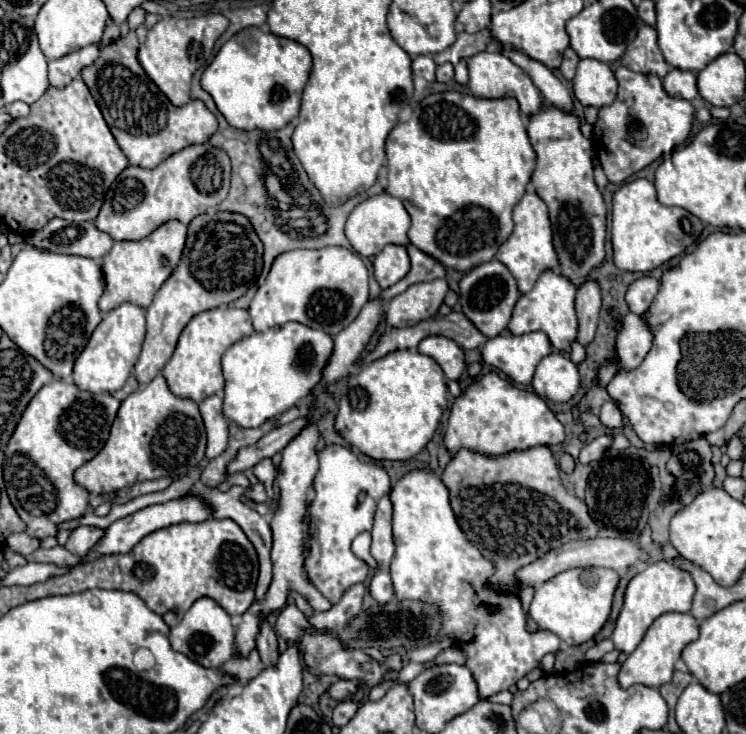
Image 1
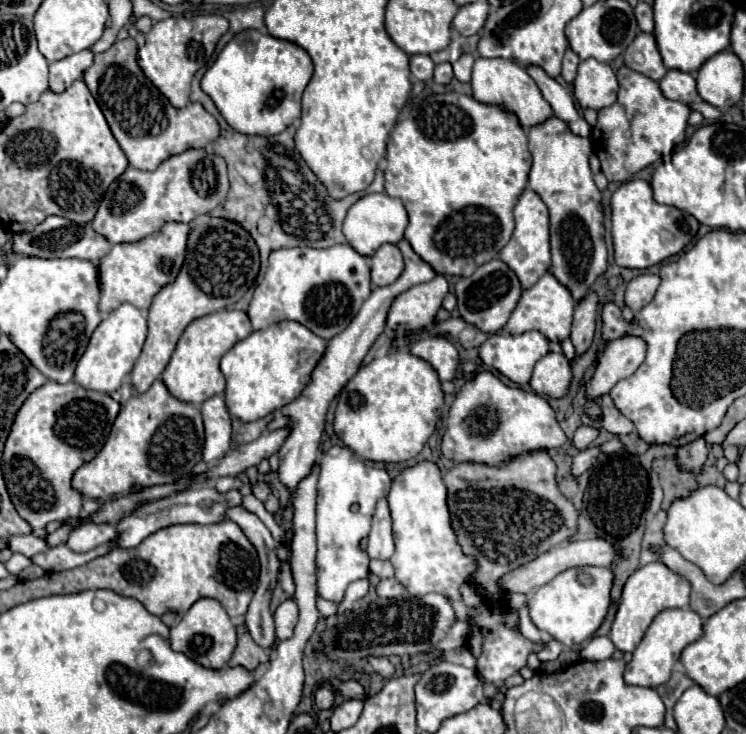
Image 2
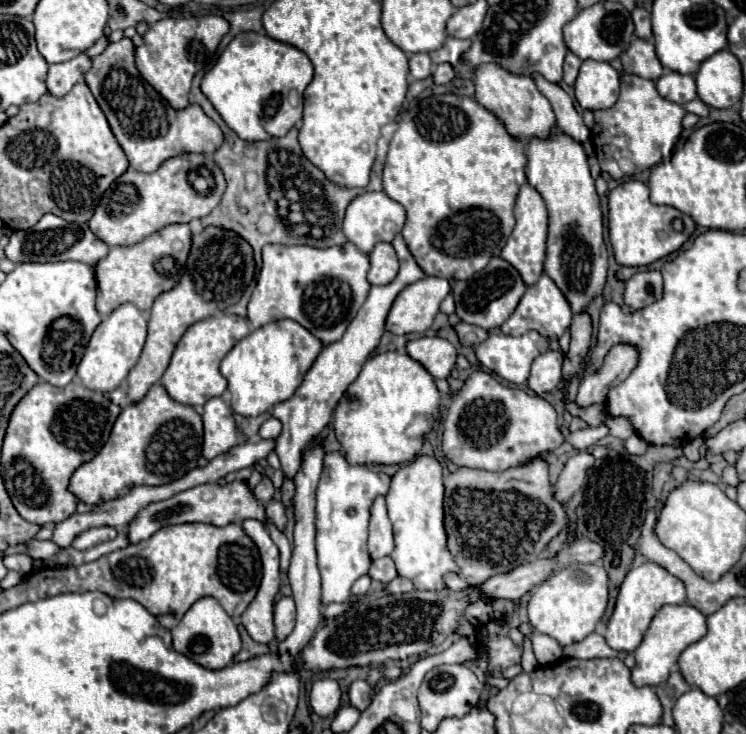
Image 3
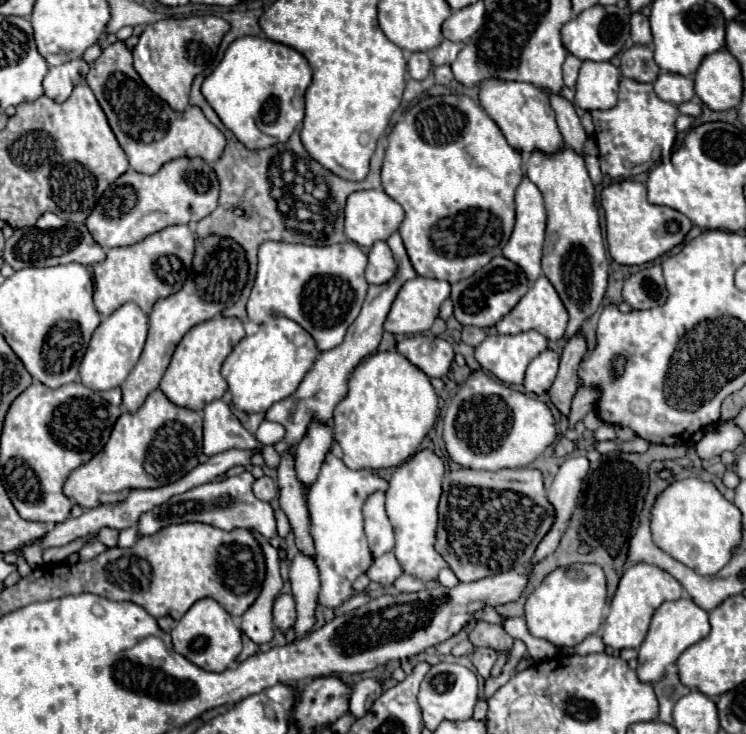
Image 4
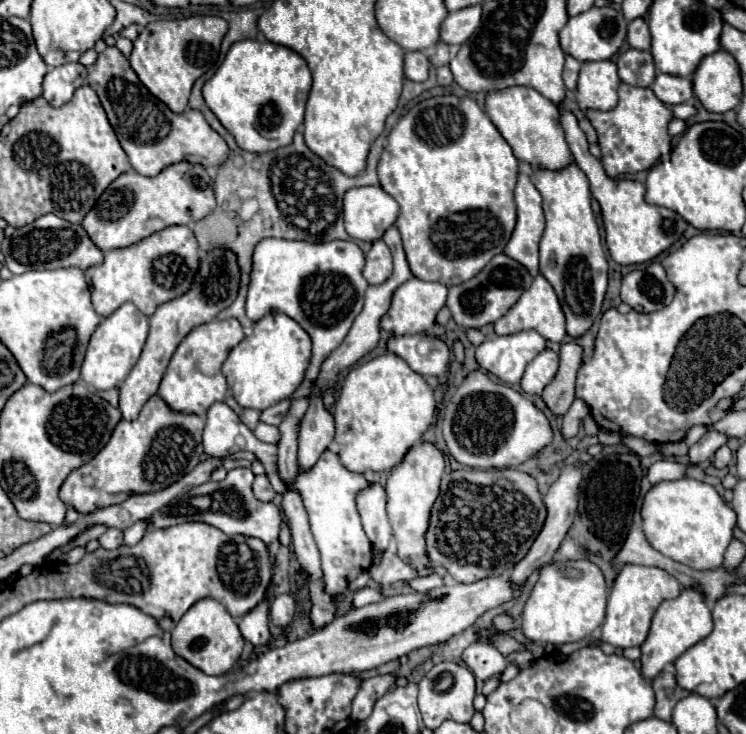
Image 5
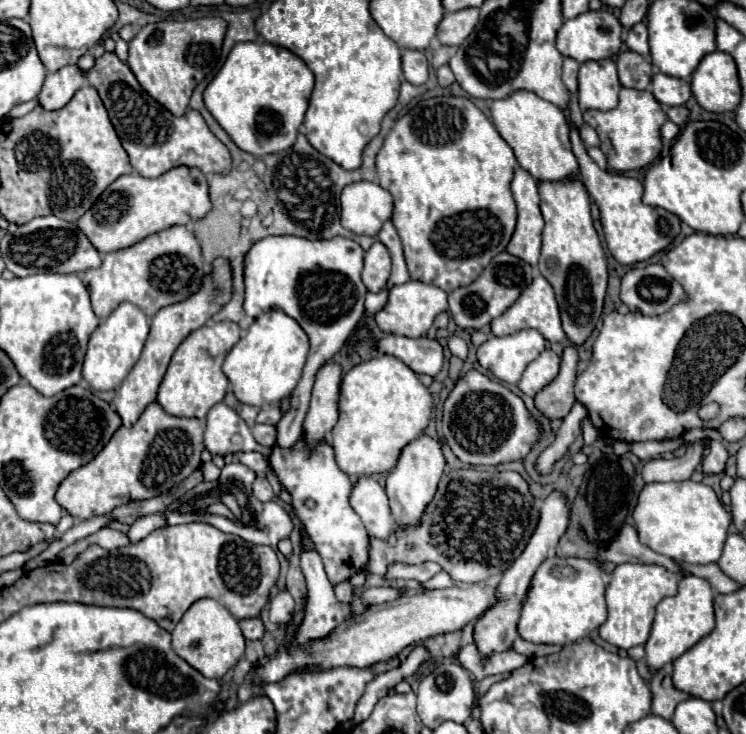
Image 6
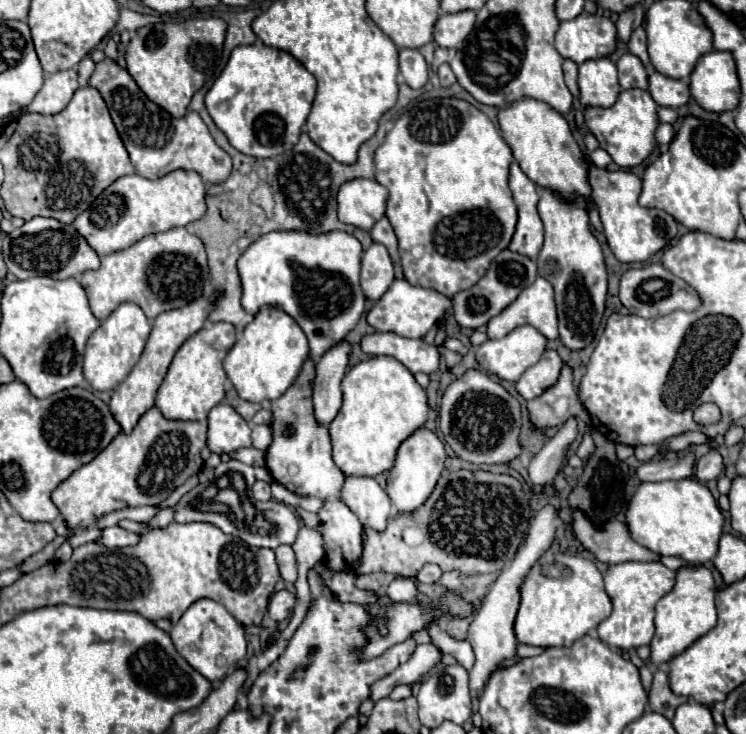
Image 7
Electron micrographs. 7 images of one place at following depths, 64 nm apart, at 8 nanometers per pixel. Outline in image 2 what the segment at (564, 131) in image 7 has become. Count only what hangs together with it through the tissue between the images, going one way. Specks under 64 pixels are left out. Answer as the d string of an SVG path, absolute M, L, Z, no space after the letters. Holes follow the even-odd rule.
M478 56L474 60L472 66L472 94L476 100L484 102L484 104L498 104L504 106L506 110L512 110L520 124L530 128L532 124L538 124L540 120L546 120L548 116L552 116L552 108L550 104L544 100L542 92L536 88L534 80L526 74L526 70L518 64L514 64L512 60L504 60L504 58L482 58Z

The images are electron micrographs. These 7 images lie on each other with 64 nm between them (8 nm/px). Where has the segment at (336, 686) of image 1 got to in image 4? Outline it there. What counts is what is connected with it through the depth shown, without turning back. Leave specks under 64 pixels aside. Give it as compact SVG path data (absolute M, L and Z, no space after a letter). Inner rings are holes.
M364 678L354 684L352 696L350 696L350 712L360 718L368 712L368 708L374 704L376 696L380 696L382 686L374 678Z

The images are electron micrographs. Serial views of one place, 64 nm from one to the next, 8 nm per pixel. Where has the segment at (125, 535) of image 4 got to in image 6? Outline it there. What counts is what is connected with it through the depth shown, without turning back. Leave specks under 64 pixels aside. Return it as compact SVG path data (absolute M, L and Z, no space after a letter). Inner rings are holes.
M152 514L152 516L144 516L140 520L136 520L130 530L128 530L128 538L130 542L140 542L144 536L148 536L152 530L164 526L164 516L160 514Z

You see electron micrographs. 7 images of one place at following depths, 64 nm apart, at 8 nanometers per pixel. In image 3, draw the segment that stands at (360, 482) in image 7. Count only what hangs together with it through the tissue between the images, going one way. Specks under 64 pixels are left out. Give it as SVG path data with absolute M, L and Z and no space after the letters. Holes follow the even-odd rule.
M378 496L376 504L372 506L368 546L394 546L392 524L390 524L390 518L388 518L388 512L386 512L386 502L384 502L382 496Z

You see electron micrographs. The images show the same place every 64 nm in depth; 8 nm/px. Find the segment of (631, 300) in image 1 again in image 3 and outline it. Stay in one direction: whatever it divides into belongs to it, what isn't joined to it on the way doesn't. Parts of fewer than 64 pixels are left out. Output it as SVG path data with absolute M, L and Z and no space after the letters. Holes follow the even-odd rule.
M658 270L638 272L626 282L624 300L632 310L640 310L662 296L662 274Z

